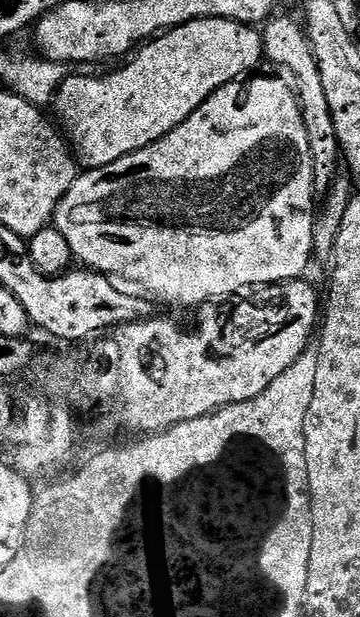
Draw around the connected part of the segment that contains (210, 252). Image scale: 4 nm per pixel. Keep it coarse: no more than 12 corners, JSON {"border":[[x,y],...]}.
{"border":[[287,79],[225,84],[81,171],[85,269],[195,309],[298,280],[312,163]]}

